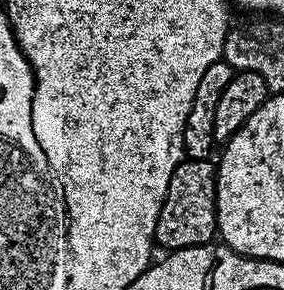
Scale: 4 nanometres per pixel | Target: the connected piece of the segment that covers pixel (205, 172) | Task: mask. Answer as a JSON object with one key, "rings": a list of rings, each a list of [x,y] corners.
{"rings":[[[212,159],[182,160],[171,174],[159,218],[155,222],[153,239],[158,249],[178,252],[181,248],[194,248],[208,244],[217,231],[217,166]]]}

